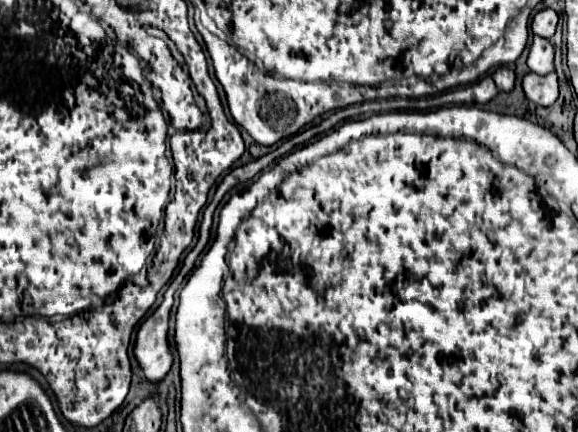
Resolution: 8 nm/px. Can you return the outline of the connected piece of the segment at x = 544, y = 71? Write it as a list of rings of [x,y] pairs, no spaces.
[[[534,35],[534,41],[528,53],[528,67],[538,75],[548,75],[554,71],[554,47],[548,39]]]

